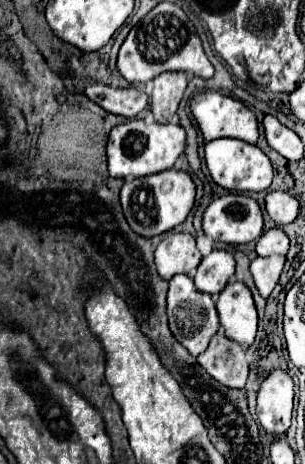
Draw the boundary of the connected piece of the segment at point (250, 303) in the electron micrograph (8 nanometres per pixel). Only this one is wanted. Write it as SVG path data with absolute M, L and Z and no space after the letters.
M238 280L228 282L226 288L220 292L216 308L226 336L238 342L242 348L248 348L256 338L258 326L256 306L248 286Z

